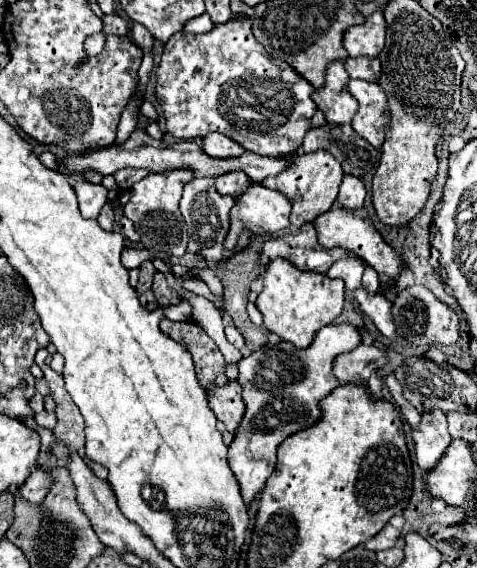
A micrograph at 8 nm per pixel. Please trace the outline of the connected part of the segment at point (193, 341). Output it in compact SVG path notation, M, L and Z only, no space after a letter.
M163 318L159 322L159 328L171 340L187 346L187 350L193 356L199 384L205 388L205 392L209 392L211 386L225 386L229 382L225 376L223 354L219 352L217 344L203 332L203 328L199 324L195 324L193 320L171 322L171 320Z

